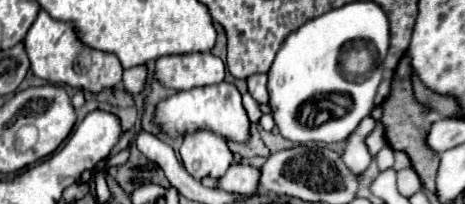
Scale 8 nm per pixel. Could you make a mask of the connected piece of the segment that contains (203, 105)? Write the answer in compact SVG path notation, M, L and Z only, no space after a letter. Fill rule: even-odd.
M218 83L218 85L208 85L208 87L194 87L190 91L180 91L164 101L158 103L156 109L156 123L162 125L164 133L176 137L184 133L192 133L194 129L208 129L216 135L228 137L232 141L246 141L248 139L248 127L250 119L242 107L240 93L234 85L230 83Z

